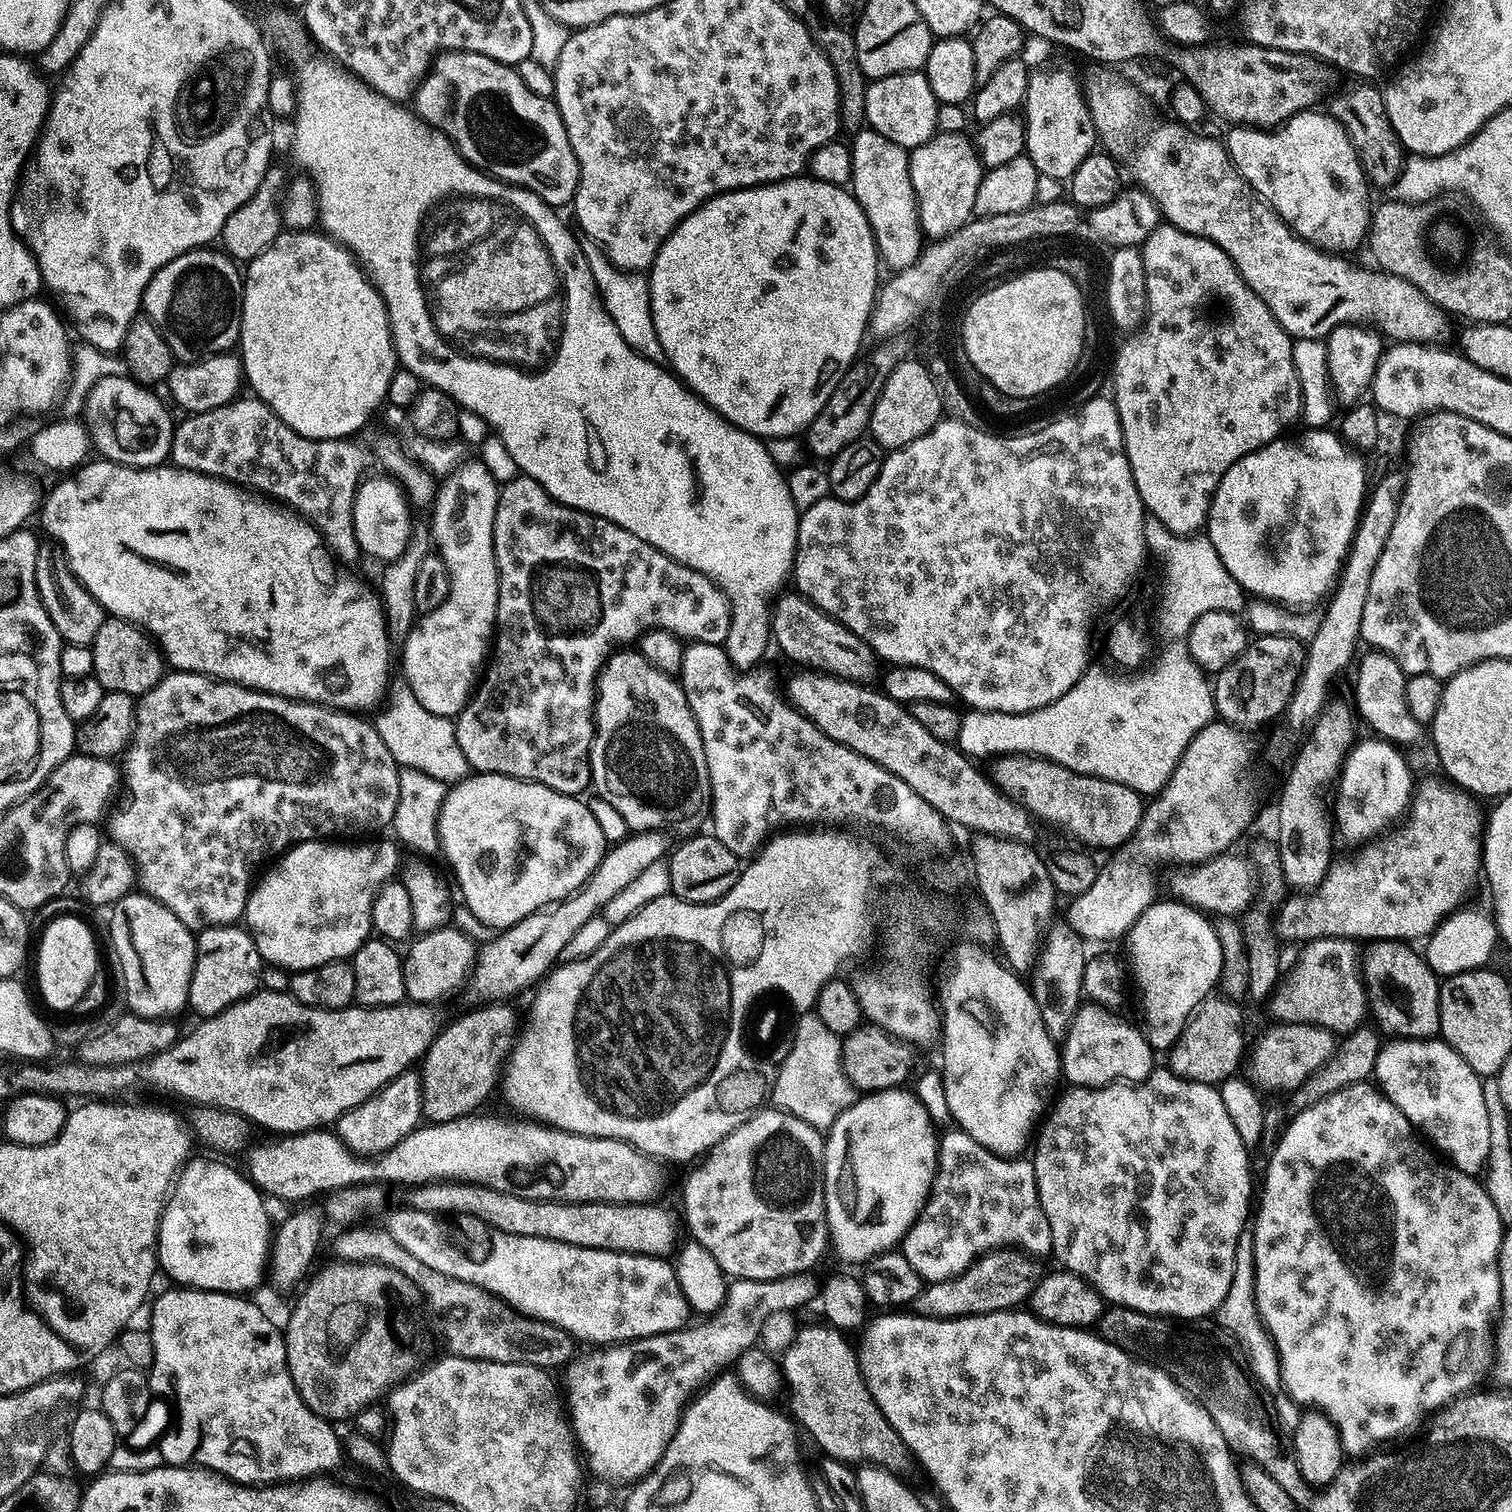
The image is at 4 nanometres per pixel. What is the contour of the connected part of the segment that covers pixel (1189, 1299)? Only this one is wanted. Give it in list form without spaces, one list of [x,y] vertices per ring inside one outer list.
[[[1156,1066],[1145,1080],[1139,1082],[1117,1082],[1101,1084],[1099,1087],[1072,1086],[1069,1092],[1055,1101],[1054,1107],[1047,1113],[1042,1127],[1034,1140],[1036,1156],[1031,1157],[1032,1169],[1036,1171],[1036,1189],[1046,1222],[1050,1222],[1052,1252],[1061,1260],[1063,1267],[1076,1276],[1081,1276],[1091,1284],[1109,1305],[1132,1308],[1136,1312],[1148,1312],[1152,1316],[1179,1318],[1184,1322],[1196,1322],[1199,1316],[1208,1316],[1219,1309],[1230,1290],[1234,1278],[1238,1238],[1246,1231],[1250,1220],[1248,1203],[1253,1203],[1252,1172],[1248,1169],[1250,1150],[1242,1142],[1226,1106],[1222,1106],[1219,1087],[1199,1084],[1193,1080],[1183,1080],[1175,1076],[1167,1066]]]

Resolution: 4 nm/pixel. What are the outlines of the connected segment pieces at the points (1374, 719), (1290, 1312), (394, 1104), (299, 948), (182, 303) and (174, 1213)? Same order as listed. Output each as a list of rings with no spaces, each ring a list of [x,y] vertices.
[[[1368,650],[1356,668],[1356,700],[1354,708],[1359,719],[1373,728],[1373,733],[1387,741],[1401,744],[1419,738],[1422,726],[1410,714],[1406,706],[1404,681],[1406,674],[1400,669],[1400,663],[1390,654],[1379,650]]]
[[[1365,1082],[1346,1086],[1291,1117],[1293,1120],[1281,1134],[1268,1160],[1264,1193],[1258,1196],[1260,1209],[1254,1212],[1256,1228],[1251,1229],[1252,1253],[1256,1259],[1256,1304],[1264,1326],[1275,1341],[1284,1382],[1298,1403],[1317,1406],[1331,1417],[1340,1431],[1341,1444],[1348,1444],[1352,1449],[1362,1448],[1370,1440],[1400,1431],[1404,1425],[1410,1427],[1412,1419],[1423,1408],[1439,1410],[1465,1395],[1471,1389],[1468,1387],[1479,1378],[1480,1371],[1489,1367],[1490,1327],[1500,1304],[1498,1261],[1502,1223],[1483,1183],[1476,1176],[1468,1176],[1441,1159],[1421,1139],[1404,1112],[1398,1110],[1379,1087],[1372,1085],[1371,1088],[1370,1085]]]
[[[409,1070],[394,1077],[389,1084],[358,1106],[342,1113],[338,1121],[338,1135],[341,1142],[357,1157],[375,1158],[402,1142],[402,1138],[410,1135],[421,1120],[420,1078],[415,1071]]]
[[[322,839],[307,840],[301,844],[295,844],[295,846],[283,853],[283,855],[267,869],[267,872],[269,871],[268,876],[261,875],[259,877],[258,883],[248,894],[248,905],[244,911],[242,920],[246,925],[247,931],[252,933],[254,946],[258,950],[261,961],[263,961],[265,965],[277,964],[280,968],[288,968],[287,970],[291,970],[292,972],[301,972],[304,968],[317,968],[326,962],[334,962],[335,960],[347,961],[363,946],[364,941],[369,939],[370,933],[373,931],[371,918],[372,903],[375,900],[376,892],[380,889],[380,885],[384,883],[388,877],[391,877],[393,872],[391,862],[384,860],[388,856],[386,849],[380,848],[376,852],[374,845],[360,843],[364,842],[329,842],[327,839]]]
[[[205,246],[183,252],[174,258],[162,270],[152,276],[152,281],[146,286],[142,301],[142,312],[152,319],[154,326],[166,338],[173,357],[180,362],[203,360],[206,356],[219,356],[233,351],[240,343],[240,323],[242,322],[242,298],[244,297],[244,282],[237,261],[215,247]]]
[[[189,1159],[181,1167],[174,1183],[170,1188],[170,1195],[164,1205],[164,1211],[160,1218],[160,1231],[158,1233],[158,1264],[166,1275],[180,1286],[189,1288],[203,1288],[209,1292],[231,1292],[233,1294],[247,1293],[247,1288],[255,1286],[266,1272],[266,1261],[270,1256],[270,1228],[268,1232],[268,1212],[264,1209],[265,1197],[259,1188],[252,1183],[247,1175],[235,1172],[228,1164],[219,1164],[216,1160]]]

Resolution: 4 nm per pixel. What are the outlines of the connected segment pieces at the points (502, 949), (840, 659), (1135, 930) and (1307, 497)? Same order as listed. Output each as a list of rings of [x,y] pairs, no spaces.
[[[646,832],[629,837],[629,840],[624,840],[613,848],[611,845],[605,851],[600,865],[592,871],[592,877],[579,890],[564,900],[539,908],[514,926],[497,931],[493,940],[479,945],[476,959],[470,969],[472,992],[480,999],[477,1001],[504,1002],[509,999],[507,996],[512,996],[523,988],[531,989],[543,980],[553,965],[561,959],[559,956],[563,954],[564,947],[591,922],[595,912],[597,915],[606,902],[627,883],[632,882],[639,872],[646,870],[646,866],[665,859],[666,848],[664,852],[662,840],[664,838],[659,833]]]
[[[799,594],[781,595],[775,603],[772,614],[772,635],[774,644],[786,655],[805,669],[821,674],[836,676],[840,680],[851,680],[854,684],[864,684],[876,672],[878,657],[862,638],[858,638],[846,626],[833,620],[831,616],[815,608],[809,600]]]
[[[1176,898],[1169,899],[1152,903],[1126,933],[1126,941],[1128,940],[1126,968],[1130,973],[1131,983],[1133,980],[1137,990],[1140,991],[1140,1016],[1144,1019],[1142,1031],[1146,1042],[1160,1054],[1167,1053],[1168,1049],[1174,1046],[1192,1011],[1213,995],[1215,988],[1212,987],[1215,984],[1217,987],[1221,983],[1224,969],[1224,955],[1215,923],[1211,919],[1208,921],[1209,917],[1199,908],[1181,903]]]
[[[1304,430],[1301,436],[1296,436],[1293,440],[1284,440],[1285,438],[1271,440],[1266,446],[1262,446],[1258,450],[1246,454],[1238,462],[1234,462],[1234,466],[1230,466],[1230,470],[1226,470],[1226,474],[1220,479],[1220,485],[1217,486],[1216,493],[1212,495],[1212,504],[1208,507],[1206,535],[1213,543],[1218,557],[1225,564],[1226,570],[1240,583],[1245,593],[1271,598],[1278,602],[1290,600],[1294,604],[1304,604],[1324,591],[1327,593],[1333,587],[1348,555],[1352,535],[1356,533],[1356,525],[1366,503],[1366,488],[1364,492],[1363,462],[1350,456],[1352,454],[1348,445],[1340,439],[1335,431],[1328,431],[1332,430]]]

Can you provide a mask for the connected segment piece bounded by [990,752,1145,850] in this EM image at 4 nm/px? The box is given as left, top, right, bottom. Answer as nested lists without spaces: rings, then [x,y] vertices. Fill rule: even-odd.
[[[1022,752],[1000,754],[991,761],[990,779],[1013,804],[1019,806],[1029,817],[1041,820],[1052,828],[1072,836],[1090,846],[1100,846],[1107,850],[1120,847],[1140,824],[1145,805],[1141,793],[1122,783],[1110,782],[1097,776],[1078,774],[1052,760],[1044,760],[1040,756],[1029,756]]]

